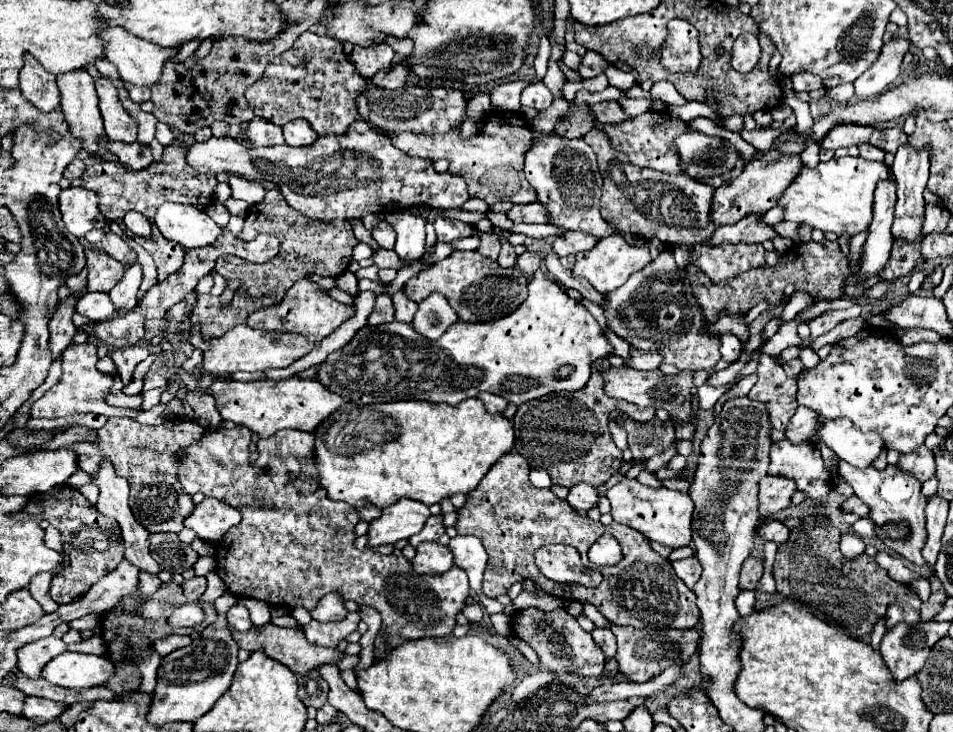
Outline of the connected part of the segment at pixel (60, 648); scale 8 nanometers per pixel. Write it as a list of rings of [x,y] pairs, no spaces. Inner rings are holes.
[[[43,637],[31,643],[25,643],[19,651],[17,651],[17,669],[25,675],[29,675],[31,679],[41,679],[41,667],[45,667],[45,663],[53,657],[57,657],[59,653],[65,651],[65,643],[57,637]]]

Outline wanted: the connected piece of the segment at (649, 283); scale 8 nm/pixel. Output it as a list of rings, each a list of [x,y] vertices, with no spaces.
[[[663,251],[653,263],[649,263],[641,271],[633,273],[631,279],[625,285],[621,285],[621,289],[609,291],[605,295],[603,311],[605,311],[605,319],[607,319],[609,329],[617,337],[625,339],[631,345],[631,349],[655,351],[663,357],[663,363],[673,363],[681,371],[683,369],[689,369],[689,371],[711,369],[721,359],[721,351],[719,351],[721,341],[719,341],[717,335],[711,335],[705,329],[705,317],[703,317],[703,311],[701,311],[701,305],[697,303],[697,299],[691,291],[689,275],[683,269],[677,267],[671,251]]]

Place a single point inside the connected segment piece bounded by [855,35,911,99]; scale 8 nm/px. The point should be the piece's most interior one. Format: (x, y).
(884, 70)

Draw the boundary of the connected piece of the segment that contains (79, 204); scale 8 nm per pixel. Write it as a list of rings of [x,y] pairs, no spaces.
[[[69,187],[59,193],[59,211],[69,233],[83,237],[91,229],[103,229],[107,219],[97,207],[97,195],[83,187]]]

